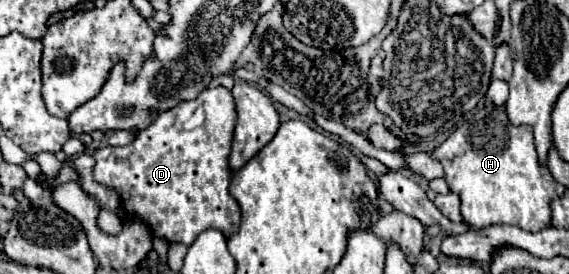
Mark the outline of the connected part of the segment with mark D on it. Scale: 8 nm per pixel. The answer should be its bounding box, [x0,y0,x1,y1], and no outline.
[94,86,240,246]

